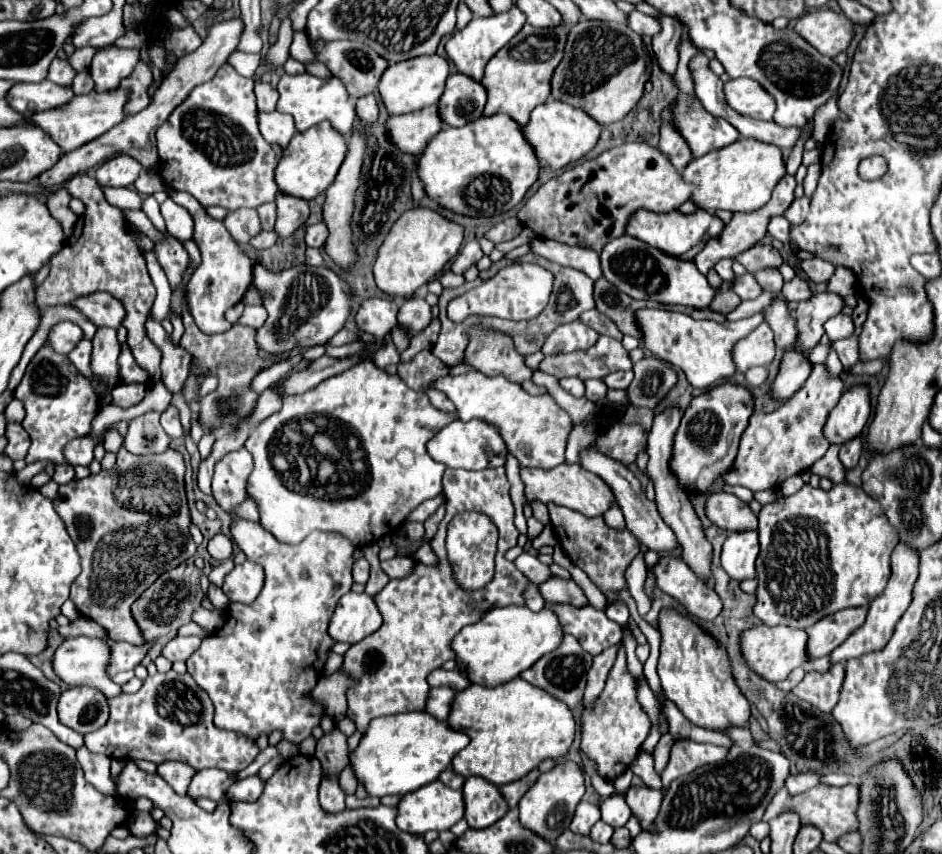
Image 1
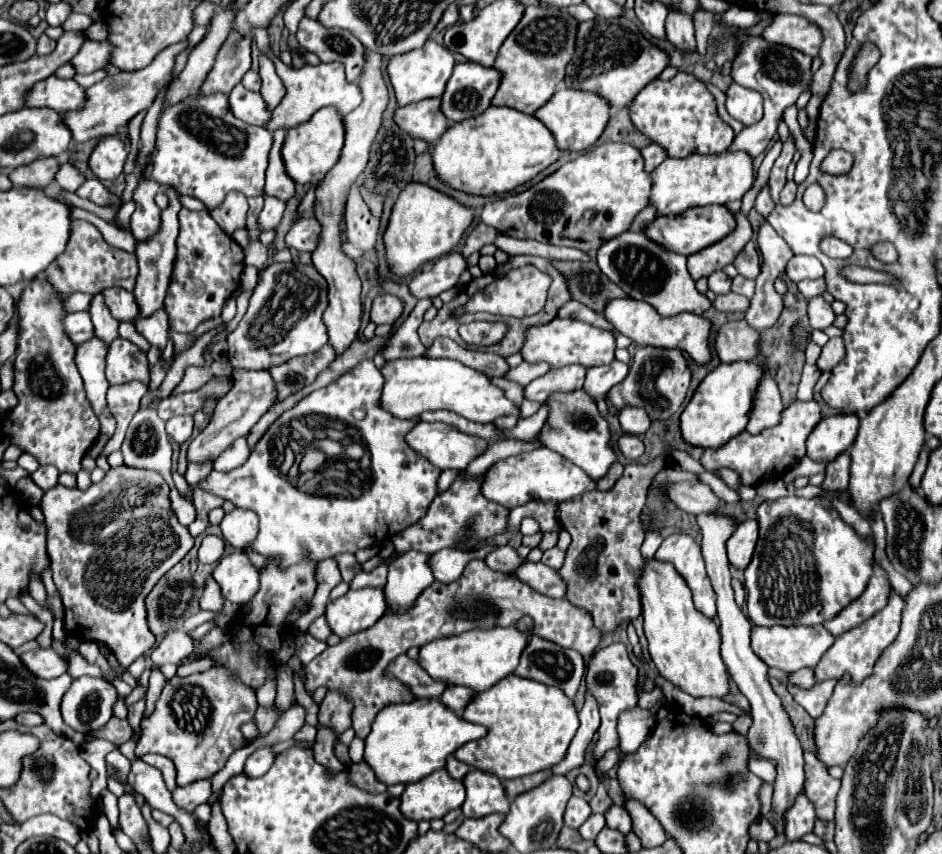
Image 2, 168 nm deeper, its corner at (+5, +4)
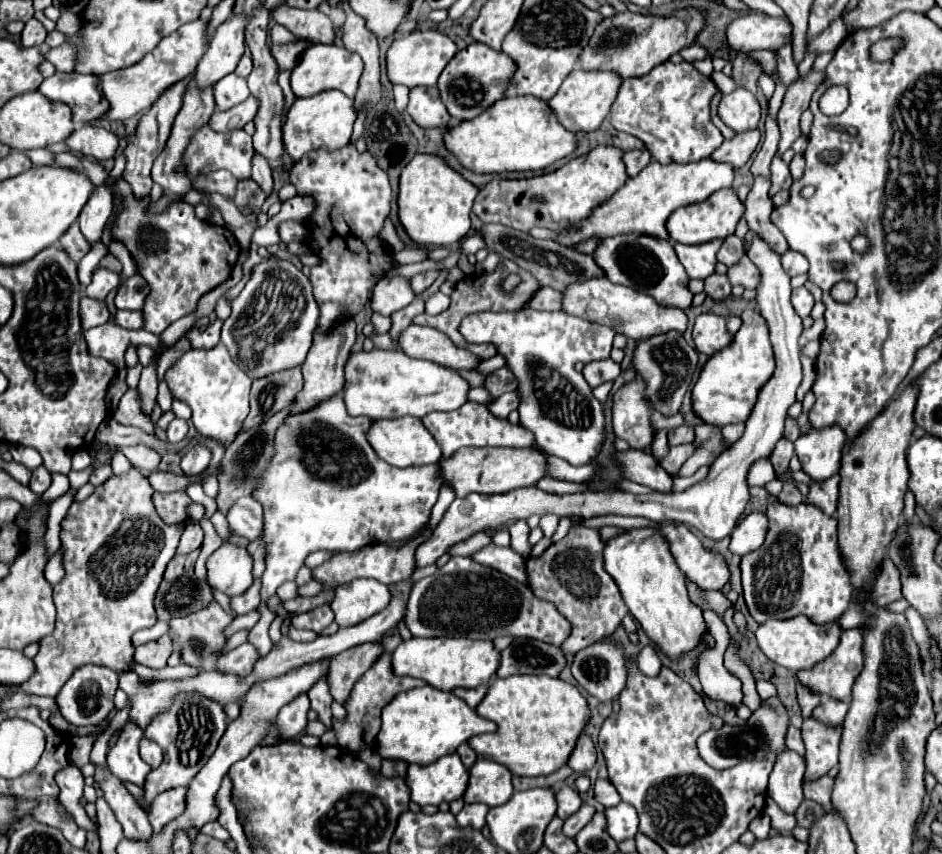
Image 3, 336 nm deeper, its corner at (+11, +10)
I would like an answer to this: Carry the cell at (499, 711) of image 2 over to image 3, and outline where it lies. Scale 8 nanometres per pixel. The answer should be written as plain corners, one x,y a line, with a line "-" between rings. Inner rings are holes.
514,675
508,679
496,679
490,685
488,695
476,707
476,711
478,711
478,715
482,715
498,725
496,733
476,735
468,741
470,747
478,753
478,759
494,759
496,763
506,765
512,773
522,775
522,777
550,775
550,773
558,771
560,767
564,767
592,715
586,697
582,697
582,693
574,685
570,685
558,677
554,679
554,677
546,677
546,675

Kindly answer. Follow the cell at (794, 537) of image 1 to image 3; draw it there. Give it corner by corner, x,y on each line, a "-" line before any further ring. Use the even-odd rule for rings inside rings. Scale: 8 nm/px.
772,503
766,517
770,527
764,545
744,555
740,563
744,599
750,615
758,623
796,615
806,615
812,623
838,621
850,605
852,585
836,545
836,519
806,503

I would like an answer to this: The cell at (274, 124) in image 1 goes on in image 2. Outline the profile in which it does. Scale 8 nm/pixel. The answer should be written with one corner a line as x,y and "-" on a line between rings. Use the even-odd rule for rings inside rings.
238,83
232,93
230,93
230,109
232,113
250,123
250,125
258,125
258,127
264,127
270,119
272,119
272,111
268,109
268,105
264,103
262,95
260,93
254,93
254,91
246,91
242,87
242,83

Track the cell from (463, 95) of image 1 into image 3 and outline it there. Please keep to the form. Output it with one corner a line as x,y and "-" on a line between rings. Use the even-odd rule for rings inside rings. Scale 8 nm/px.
476,41
476,43
468,45
466,49
460,49
456,53
456,57
442,71
442,75
438,79
442,103
446,105
448,113
454,119
458,119
458,121
474,119
482,111
486,111
490,105
494,105
494,101
500,101
504,97
516,69
518,67
506,53
494,51
488,45
482,45

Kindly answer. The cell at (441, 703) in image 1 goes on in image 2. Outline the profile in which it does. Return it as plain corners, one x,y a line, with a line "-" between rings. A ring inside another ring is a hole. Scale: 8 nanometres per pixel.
446,687
444,695
440,695
440,703
444,703
450,711
454,711
456,715
462,713
462,709
470,703
472,699
472,691
468,691
468,687

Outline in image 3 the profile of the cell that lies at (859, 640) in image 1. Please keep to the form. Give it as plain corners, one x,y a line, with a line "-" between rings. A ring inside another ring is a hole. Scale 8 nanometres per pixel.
848,629
842,633
838,649
826,661
820,661
814,669
798,671
796,677
812,693
842,701
850,697
854,677
858,677
862,663
862,633

